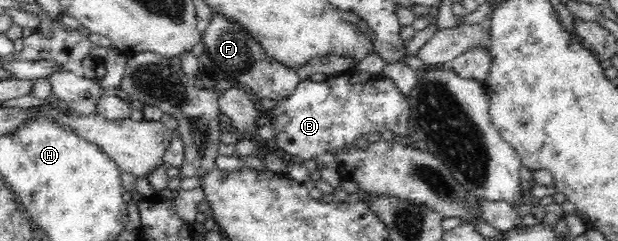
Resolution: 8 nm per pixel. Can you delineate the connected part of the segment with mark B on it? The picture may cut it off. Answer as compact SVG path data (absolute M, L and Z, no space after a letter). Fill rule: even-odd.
M352 69L337 77L329 77L324 81L315 82L310 79L301 80L298 86L285 99L280 99L277 104L268 109L268 116L271 118L271 125L275 130L275 141L273 149L284 154L291 160L304 161L314 159L321 153L331 151L343 151L343 147L353 147L359 137L368 137L371 133L388 129L395 135L402 137L409 136L409 125L411 125L411 106L409 97L401 93L391 79L383 75L371 75L361 73Z

